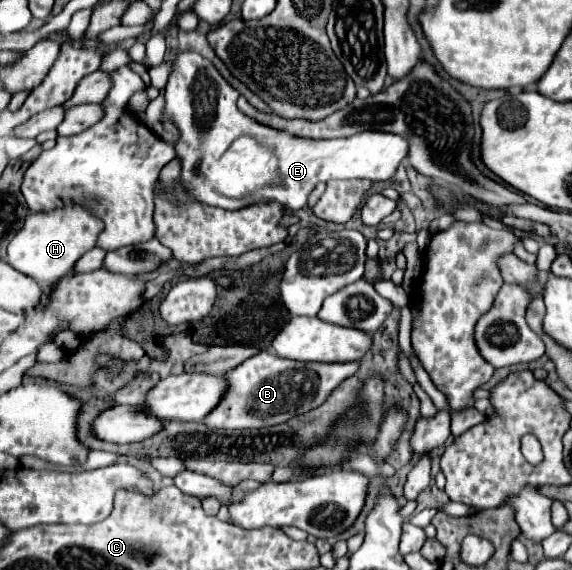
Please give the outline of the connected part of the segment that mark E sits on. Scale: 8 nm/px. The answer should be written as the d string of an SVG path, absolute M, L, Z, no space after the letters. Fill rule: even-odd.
M185 51L175 59L169 83L163 93L165 107L161 119L173 121L179 129L175 159L181 163L181 175L179 183L173 187L163 187L157 181L155 195L163 195L169 203L199 201L223 209L241 209L251 203L277 201L285 211L297 211L307 205L307 197L319 181L387 181L395 175L399 163L407 157L407 141L393 133L361 131L345 139L315 141L271 129L243 115L235 107L235 93L237 91L221 77L215 65L199 53ZM243 135L251 135L259 145L233 145L233 141ZM217 195L223 197L223 203L215 203ZM245 197L255 199L237 203Z

